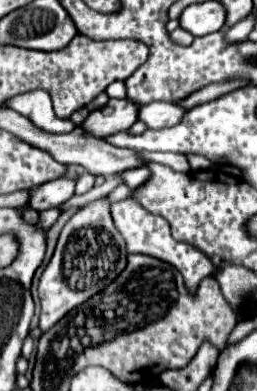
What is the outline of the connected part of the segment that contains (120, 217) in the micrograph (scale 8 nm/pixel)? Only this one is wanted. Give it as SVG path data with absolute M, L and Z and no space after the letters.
M124 199L124 201L120 201L120 203L112 203L112 205L110 205L110 213L112 213L114 225L118 227L118 231L122 233L122 237L124 237L124 241L126 241L126 251L128 251L128 253L150 255L150 257L156 257L156 259L162 259L162 261L174 265L174 267L182 273L182 277L184 277L184 281L186 281L186 287L188 287L192 293L196 291L198 283L200 283L204 277L208 277L208 275L212 275L212 273L216 271L214 265L212 265L212 261L210 261L206 255L198 253L198 249L194 249L194 247L188 245L188 243L178 243L178 241L172 237L170 225L168 225L166 219L148 213L148 211L146 211L144 207L140 207L134 199Z

